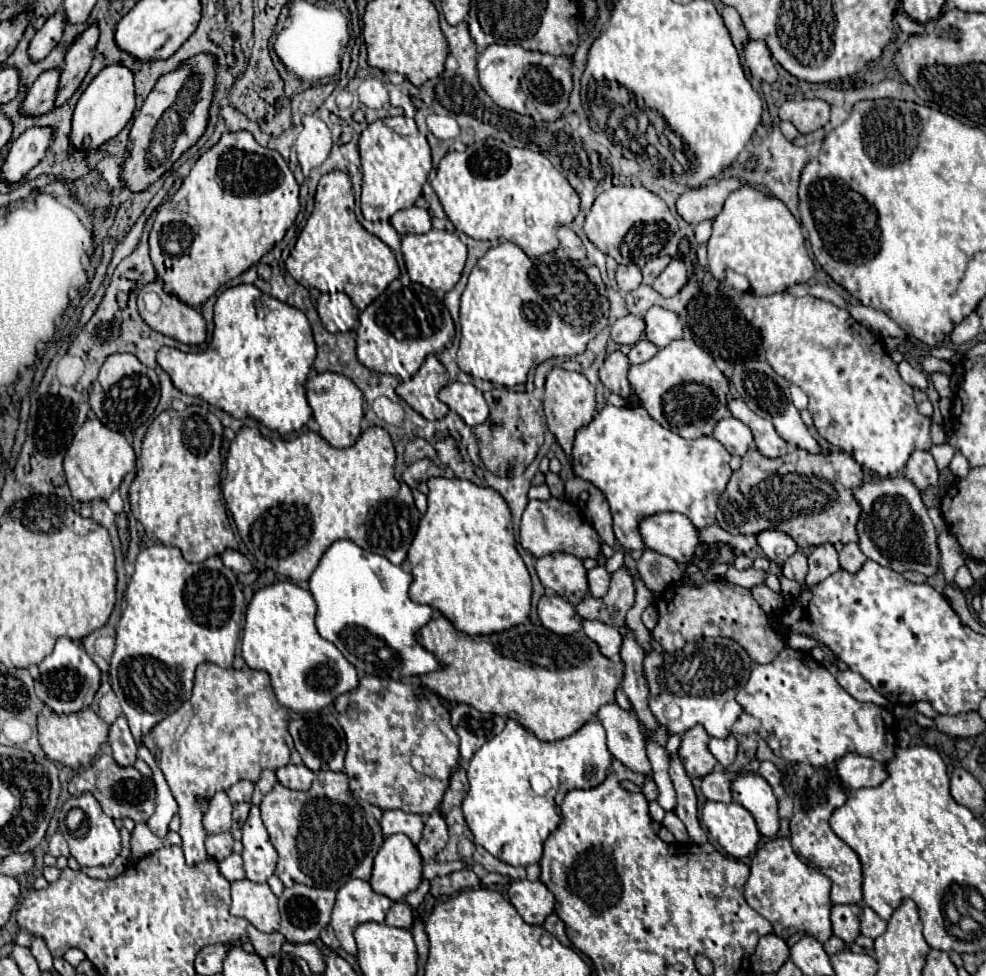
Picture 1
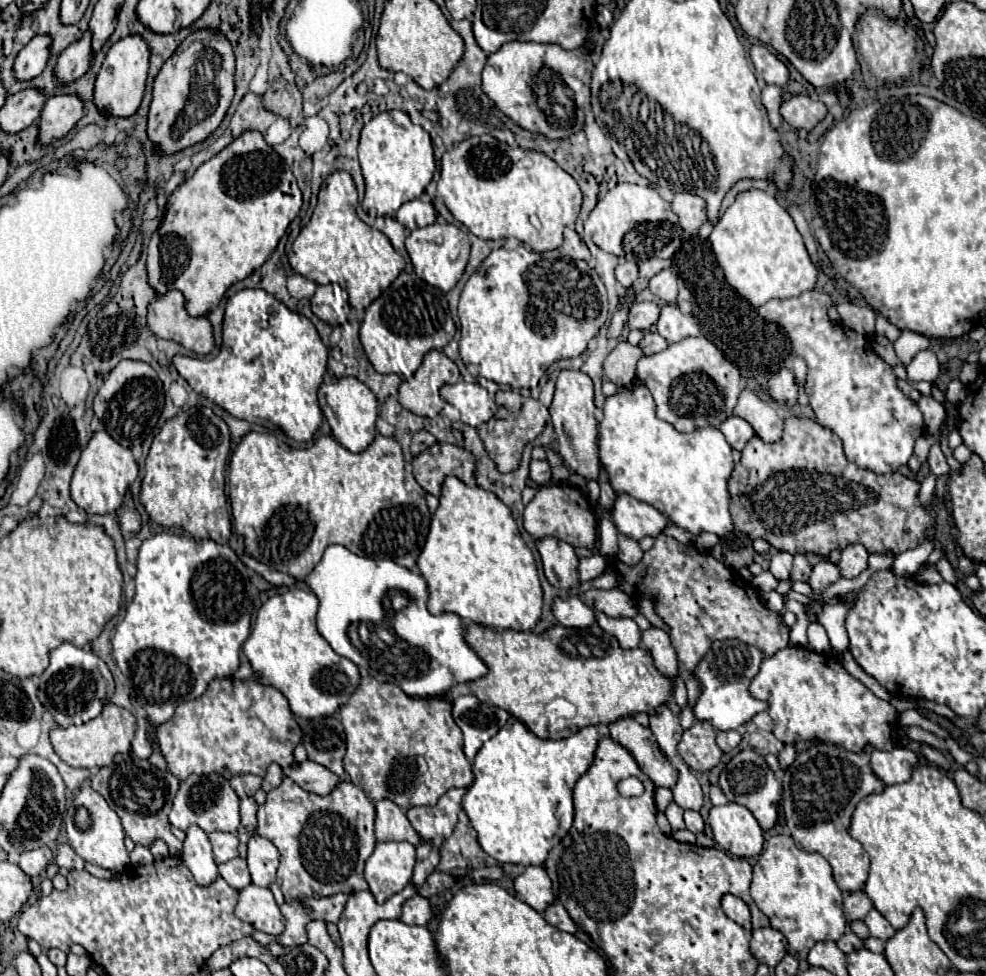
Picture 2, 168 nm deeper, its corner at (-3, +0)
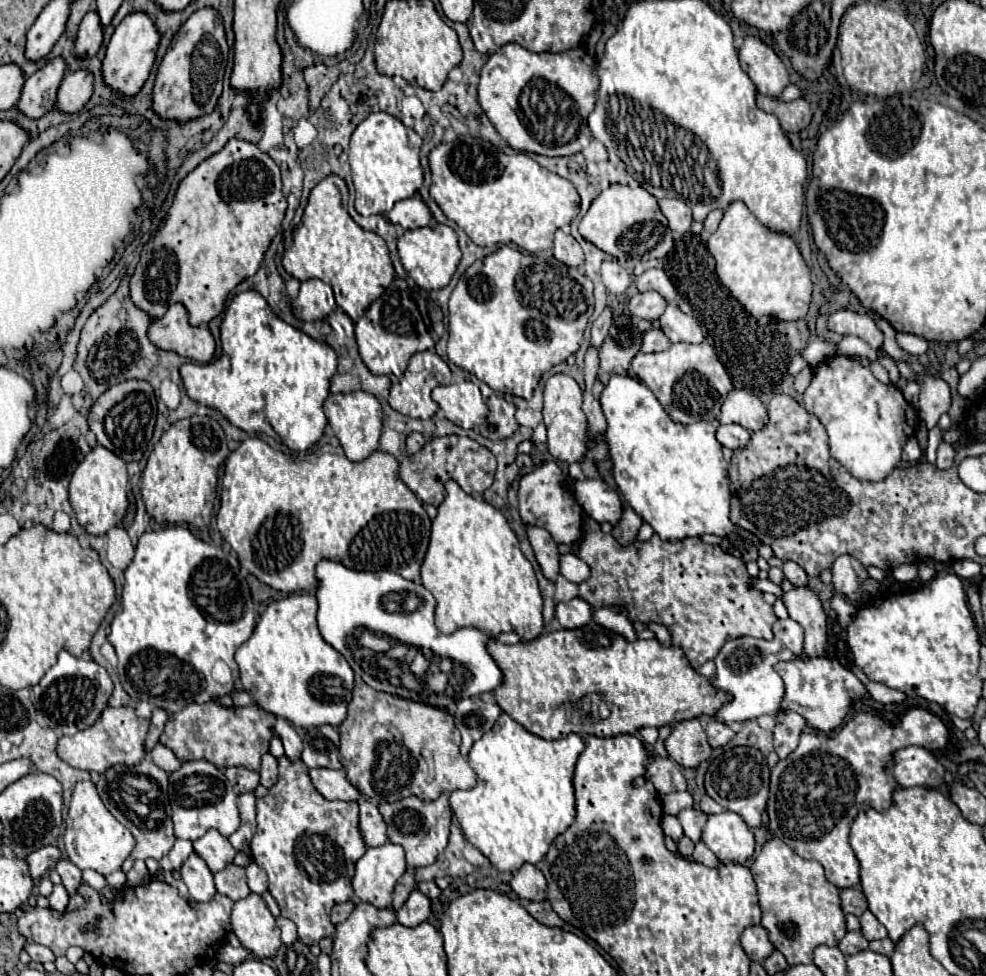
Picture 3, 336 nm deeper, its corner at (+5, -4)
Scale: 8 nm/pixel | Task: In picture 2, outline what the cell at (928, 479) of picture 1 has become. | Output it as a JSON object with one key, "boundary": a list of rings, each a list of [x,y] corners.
{"boundary":[[[934,443],[934,445],[930,447],[928,463],[930,463],[930,471],[932,471],[936,477],[940,477],[940,475],[946,475],[946,473],[950,471],[950,467],[948,467],[948,461],[946,461],[946,455],[942,453],[942,449],[940,449],[940,445],[938,445],[938,443]]]}

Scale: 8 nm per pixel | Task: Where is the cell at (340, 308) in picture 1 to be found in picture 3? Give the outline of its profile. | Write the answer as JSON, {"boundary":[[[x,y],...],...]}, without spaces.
{"boundary":[[[320,279],[304,281],[300,285],[300,295],[292,303],[292,313],[304,321],[326,319],[336,307],[334,296],[332,302],[328,300],[327,294],[333,295],[333,291],[329,285],[322,283]]]}

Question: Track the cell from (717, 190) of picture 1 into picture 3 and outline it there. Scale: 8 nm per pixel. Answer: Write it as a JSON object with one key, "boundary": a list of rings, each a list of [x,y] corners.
{"boundary":[[[660,199],[660,209],[664,213],[664,217],[668,219],[668,227],[674,233],[688,233],[690,225],[692,225],[692,209],[686,207],[686,203],[682,203],[680,199]]]}

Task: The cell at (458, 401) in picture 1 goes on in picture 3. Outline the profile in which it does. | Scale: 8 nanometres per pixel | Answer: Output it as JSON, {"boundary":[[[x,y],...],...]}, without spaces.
{"boundary":[[[472,381],[436,387],[432,391],[432,399],[440,405],[444,417],[462,429],[474,429],[486,421],[488,407],[480,395],[478,385]]]}

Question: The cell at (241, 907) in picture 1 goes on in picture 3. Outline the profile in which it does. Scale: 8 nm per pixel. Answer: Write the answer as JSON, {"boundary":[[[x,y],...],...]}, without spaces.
{"boundary":[[[250,893],[246,899],[234,903],[232,931],[242,941],[242,945],[260,959],[274,957],[282,945],[280,931],[272,913],[264,899],[256,893]]]}

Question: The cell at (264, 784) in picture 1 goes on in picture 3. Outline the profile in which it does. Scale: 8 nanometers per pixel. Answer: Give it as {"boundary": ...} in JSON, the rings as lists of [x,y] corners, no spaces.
{"boundary":[[[266,753],[262,757],[262,767],[260,767],[260,785],[272,787],[278,779],[278,761],[272,757],[272,753]]]}

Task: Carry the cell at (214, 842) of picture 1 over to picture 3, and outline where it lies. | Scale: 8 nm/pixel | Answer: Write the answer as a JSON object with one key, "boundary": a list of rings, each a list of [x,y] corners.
{"boundary":[[[210,829],[206,835],[196,839],[194,851],[206,861],[212,873],[230,865],[236,855],[236,849],[230,845],[230,841],[224,835],[220,835],[216,829]]]}

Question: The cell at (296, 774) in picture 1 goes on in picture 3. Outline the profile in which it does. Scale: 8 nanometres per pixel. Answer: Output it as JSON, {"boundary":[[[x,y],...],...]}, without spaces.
{"boundary":[[[308,769],[308,775],[316,787],[316,791],[324,799],[342,799],[342,801],[354,801],[360,797],[358,789],[346,779],[344,771],[334,769]]]}

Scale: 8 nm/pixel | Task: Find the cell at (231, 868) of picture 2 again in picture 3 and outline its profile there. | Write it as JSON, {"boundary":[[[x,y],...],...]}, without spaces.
{"boundary":[[[234,863],[230,867],[214,873],[214,885],[216,885],[218,893],[228,895],[232,901],[238,901],[238,899],[244,899],[250,895],[244,867],[234,865]]]}

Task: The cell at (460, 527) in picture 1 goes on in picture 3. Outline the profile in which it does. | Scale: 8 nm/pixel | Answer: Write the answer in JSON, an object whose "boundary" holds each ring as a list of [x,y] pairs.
{"boundary":[[[454,481],[446,483],[446,497],[438,507],[436,519],[432,521],[430,545],[420,567],[420,577],[422,585],[436,599],[436,627],[442,633],[452,633],[458,627],[476,627],[492,635],[516,631],[524,641],[532,641],[542,631],[542,595],[538,581],[530,561],[522,555],[520,543],[506,517],[484,499],[464,493]]]}

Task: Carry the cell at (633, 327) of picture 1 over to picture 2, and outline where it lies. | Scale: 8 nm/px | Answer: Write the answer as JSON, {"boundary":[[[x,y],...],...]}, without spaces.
{"boundary":[[[642,301],[642,303],[634,303],[634,307],[628,313],[628,325],[630,329],[644,329],[648,331],[660,317],[660,305],[658,303],[650,303],[650,301]]]}

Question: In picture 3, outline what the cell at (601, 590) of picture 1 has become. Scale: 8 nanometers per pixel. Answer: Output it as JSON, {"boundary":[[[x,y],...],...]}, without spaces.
{"boundary":[[[562,555],[560,557],[560,573],[572,581],[572,583],[582,583],[582,579],[590,577],[590,567],[586,567],[586,563],[582,563],[582,559],[578,559],[576,555]]]}

